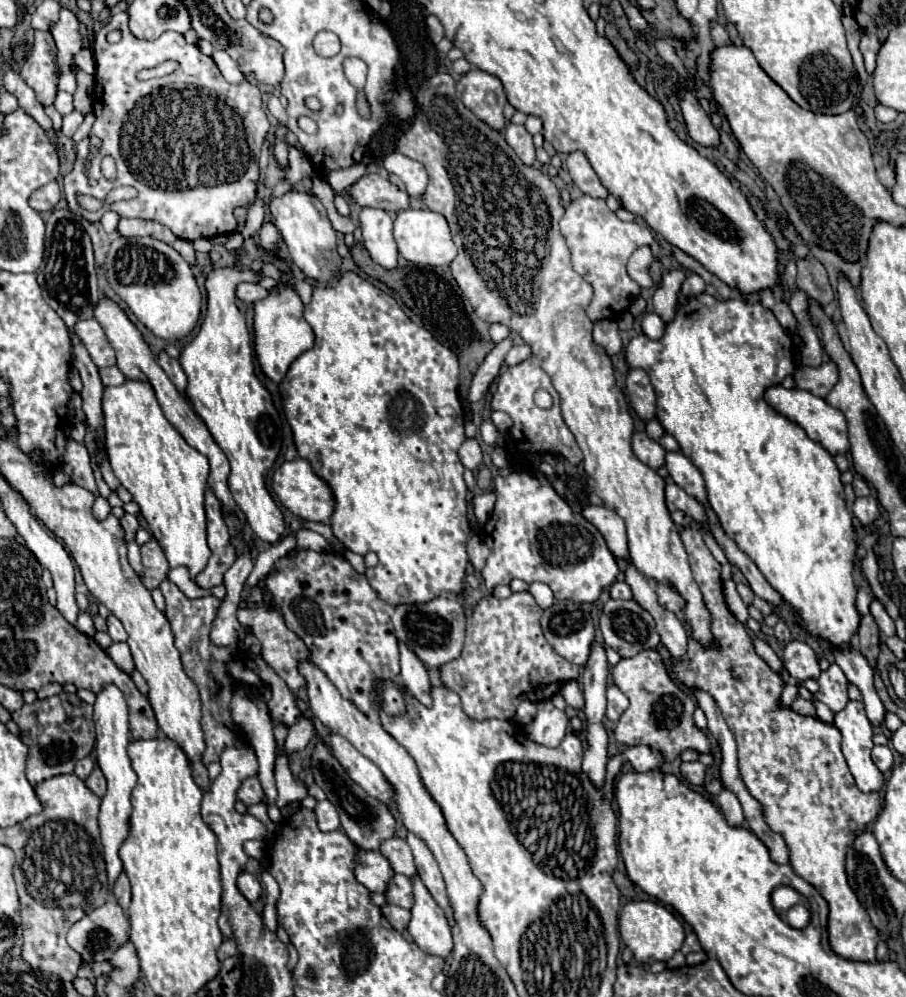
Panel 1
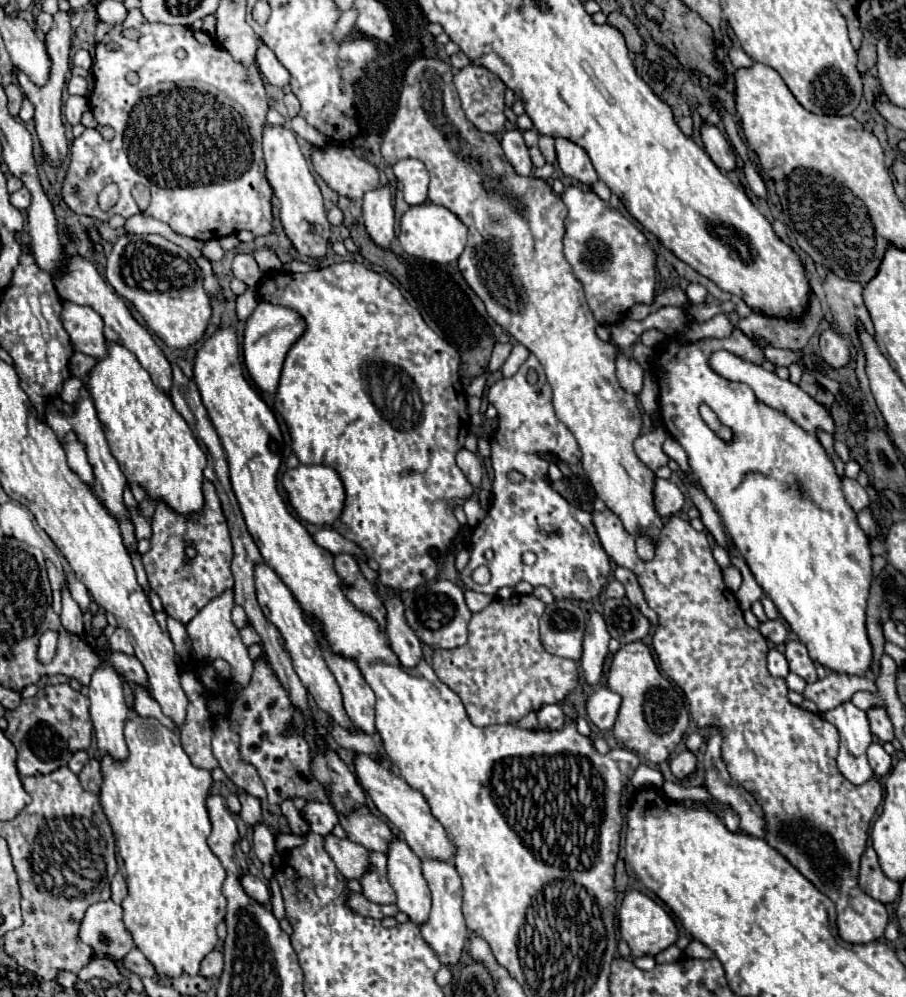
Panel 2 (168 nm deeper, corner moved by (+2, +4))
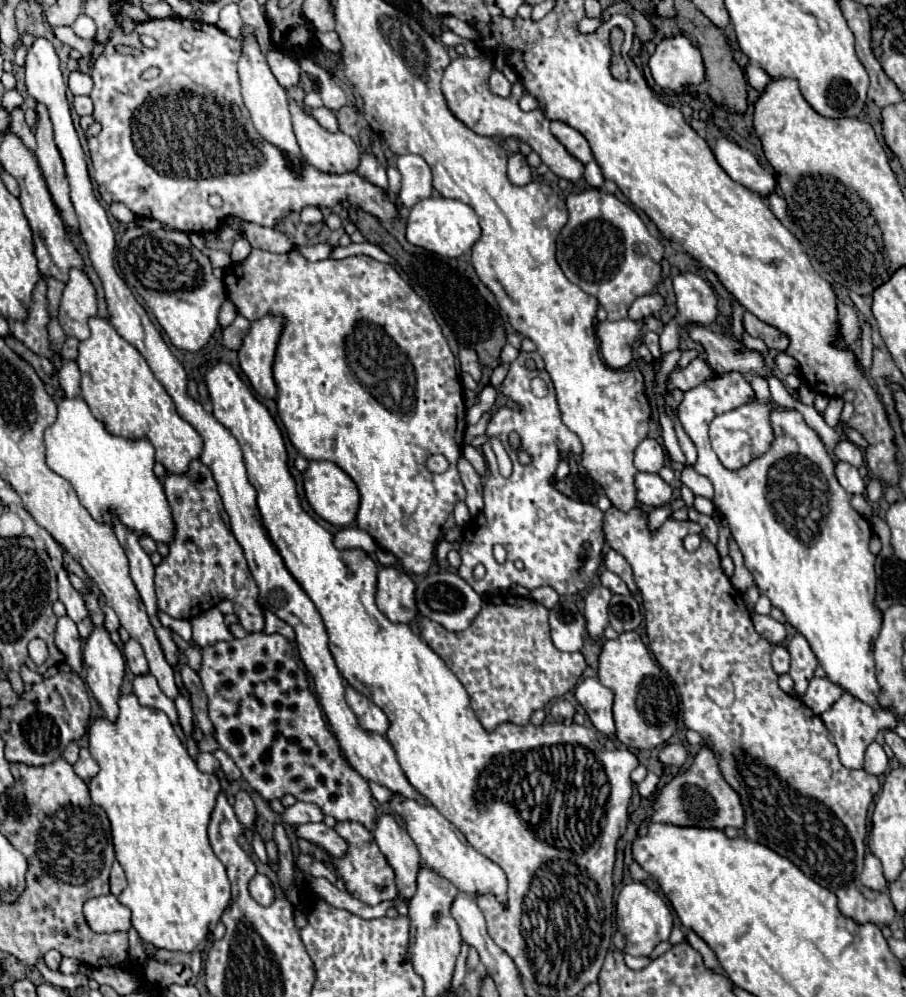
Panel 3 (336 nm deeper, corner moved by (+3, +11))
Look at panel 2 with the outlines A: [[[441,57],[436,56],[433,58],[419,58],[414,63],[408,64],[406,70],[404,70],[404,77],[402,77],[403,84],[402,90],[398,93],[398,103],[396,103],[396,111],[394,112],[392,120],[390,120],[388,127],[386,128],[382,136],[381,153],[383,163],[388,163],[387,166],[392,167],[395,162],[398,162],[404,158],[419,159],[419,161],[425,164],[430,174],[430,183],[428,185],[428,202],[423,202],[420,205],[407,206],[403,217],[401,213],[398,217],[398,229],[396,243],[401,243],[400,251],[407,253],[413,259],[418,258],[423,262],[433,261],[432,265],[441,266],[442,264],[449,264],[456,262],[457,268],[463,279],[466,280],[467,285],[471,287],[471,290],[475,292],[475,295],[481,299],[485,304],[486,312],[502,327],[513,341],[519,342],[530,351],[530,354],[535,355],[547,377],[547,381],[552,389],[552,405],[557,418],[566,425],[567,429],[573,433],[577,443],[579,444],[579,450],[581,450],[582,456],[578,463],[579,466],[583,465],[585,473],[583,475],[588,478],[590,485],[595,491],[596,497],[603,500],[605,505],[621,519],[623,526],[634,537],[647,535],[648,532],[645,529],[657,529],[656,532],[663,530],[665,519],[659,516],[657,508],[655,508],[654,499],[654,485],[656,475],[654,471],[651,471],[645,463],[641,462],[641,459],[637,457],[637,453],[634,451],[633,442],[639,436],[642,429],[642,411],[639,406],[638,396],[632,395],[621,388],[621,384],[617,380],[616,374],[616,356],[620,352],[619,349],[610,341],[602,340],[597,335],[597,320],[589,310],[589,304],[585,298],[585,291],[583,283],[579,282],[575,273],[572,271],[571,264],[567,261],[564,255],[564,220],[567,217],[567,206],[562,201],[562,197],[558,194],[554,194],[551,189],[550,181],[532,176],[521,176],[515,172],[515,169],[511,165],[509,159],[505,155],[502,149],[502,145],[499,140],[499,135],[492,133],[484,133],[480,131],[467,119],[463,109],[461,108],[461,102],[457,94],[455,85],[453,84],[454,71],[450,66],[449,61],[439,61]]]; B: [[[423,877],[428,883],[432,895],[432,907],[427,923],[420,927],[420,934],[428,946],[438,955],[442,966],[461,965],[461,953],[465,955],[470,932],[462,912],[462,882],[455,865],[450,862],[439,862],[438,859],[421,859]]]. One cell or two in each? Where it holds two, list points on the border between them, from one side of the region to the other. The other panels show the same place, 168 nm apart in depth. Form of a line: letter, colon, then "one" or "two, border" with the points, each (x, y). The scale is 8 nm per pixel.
A: two, border (428, 202), (430, 201), (448, 208), (467, 230), (466, 243), (457, 261)
B: one

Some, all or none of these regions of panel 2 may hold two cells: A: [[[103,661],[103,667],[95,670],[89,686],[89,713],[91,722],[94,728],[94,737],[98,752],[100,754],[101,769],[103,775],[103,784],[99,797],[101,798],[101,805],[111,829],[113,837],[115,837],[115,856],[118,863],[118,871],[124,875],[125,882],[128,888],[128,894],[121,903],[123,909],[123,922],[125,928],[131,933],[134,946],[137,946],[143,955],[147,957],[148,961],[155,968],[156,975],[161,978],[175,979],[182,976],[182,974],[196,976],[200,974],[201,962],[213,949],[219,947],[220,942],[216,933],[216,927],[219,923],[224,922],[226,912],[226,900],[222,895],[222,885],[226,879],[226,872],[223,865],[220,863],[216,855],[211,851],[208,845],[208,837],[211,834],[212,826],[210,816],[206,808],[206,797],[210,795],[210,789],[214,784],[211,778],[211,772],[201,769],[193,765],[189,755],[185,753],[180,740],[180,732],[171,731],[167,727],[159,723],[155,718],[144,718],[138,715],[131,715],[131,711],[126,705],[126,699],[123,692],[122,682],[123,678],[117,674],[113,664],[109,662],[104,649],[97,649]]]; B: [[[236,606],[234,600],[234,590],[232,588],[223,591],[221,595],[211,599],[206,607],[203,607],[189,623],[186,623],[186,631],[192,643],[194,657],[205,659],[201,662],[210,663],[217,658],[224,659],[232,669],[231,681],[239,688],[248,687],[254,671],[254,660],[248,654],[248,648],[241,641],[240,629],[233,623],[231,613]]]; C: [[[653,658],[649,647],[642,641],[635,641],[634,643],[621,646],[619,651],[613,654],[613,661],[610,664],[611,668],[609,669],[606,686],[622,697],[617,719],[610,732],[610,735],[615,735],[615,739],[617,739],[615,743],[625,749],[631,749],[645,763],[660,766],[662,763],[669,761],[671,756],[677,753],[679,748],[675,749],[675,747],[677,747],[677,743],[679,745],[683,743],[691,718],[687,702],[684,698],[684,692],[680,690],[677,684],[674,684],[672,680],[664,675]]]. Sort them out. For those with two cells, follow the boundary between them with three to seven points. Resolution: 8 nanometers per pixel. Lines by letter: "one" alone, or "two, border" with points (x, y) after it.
A: two, border (130, 716), (123, 728), (127, 758), (116, 761), (107, 755), (100, 757)
B: one
C: one

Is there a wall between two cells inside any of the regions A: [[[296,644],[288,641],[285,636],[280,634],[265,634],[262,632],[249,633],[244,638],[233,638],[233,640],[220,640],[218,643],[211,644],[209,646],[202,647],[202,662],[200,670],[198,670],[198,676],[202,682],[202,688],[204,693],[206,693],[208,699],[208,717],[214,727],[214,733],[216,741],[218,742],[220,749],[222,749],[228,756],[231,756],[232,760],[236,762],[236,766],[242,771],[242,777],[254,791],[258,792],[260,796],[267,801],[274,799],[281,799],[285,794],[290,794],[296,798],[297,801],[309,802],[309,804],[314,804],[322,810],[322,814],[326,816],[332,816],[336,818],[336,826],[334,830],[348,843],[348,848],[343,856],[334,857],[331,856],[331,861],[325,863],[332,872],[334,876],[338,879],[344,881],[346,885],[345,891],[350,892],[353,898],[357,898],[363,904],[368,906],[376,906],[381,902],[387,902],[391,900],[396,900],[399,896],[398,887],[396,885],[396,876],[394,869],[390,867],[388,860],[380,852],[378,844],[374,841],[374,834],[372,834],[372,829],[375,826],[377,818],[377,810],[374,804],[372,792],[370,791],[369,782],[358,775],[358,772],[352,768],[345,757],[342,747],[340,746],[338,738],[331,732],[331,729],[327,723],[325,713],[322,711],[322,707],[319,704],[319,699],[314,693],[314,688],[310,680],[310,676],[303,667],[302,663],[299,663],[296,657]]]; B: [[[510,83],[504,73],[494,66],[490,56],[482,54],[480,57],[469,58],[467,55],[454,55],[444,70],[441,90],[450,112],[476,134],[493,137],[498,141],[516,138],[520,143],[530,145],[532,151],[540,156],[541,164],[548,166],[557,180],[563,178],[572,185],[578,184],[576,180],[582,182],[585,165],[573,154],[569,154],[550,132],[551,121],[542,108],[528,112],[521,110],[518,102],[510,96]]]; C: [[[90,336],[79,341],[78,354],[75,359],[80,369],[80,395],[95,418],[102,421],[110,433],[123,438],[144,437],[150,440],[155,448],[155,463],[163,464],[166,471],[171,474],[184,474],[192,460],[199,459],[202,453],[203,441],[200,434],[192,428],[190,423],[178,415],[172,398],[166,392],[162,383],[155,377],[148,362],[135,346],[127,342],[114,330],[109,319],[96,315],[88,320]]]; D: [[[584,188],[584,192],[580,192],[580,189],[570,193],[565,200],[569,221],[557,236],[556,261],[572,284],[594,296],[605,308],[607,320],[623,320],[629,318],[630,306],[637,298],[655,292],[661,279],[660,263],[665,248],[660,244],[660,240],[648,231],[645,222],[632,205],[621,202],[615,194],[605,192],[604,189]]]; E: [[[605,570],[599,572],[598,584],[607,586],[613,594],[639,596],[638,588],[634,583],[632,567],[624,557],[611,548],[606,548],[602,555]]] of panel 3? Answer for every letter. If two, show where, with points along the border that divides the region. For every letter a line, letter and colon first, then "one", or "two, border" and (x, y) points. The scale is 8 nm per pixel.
A: two, border (338, 822), (344, 820), (358, 821), (370, 831)
B: two, border (492, 60), (490, 62), (492, 65), (489, 71), (488, 87), (498, 95), (509, 96)
C: one
D: one
E: two, border (606, 569), (613, 571), (631, 592)

